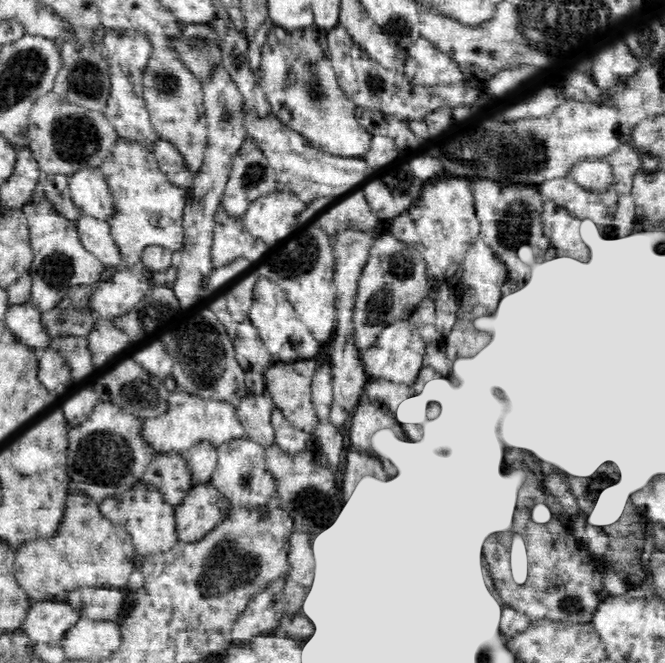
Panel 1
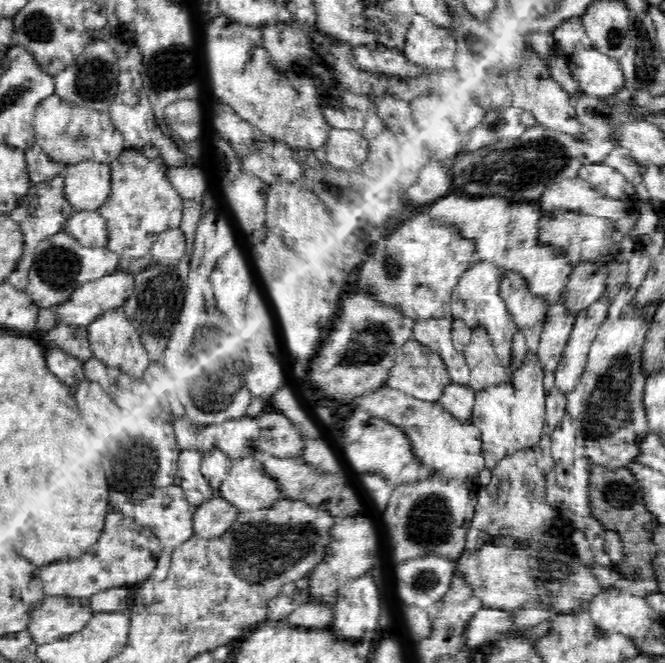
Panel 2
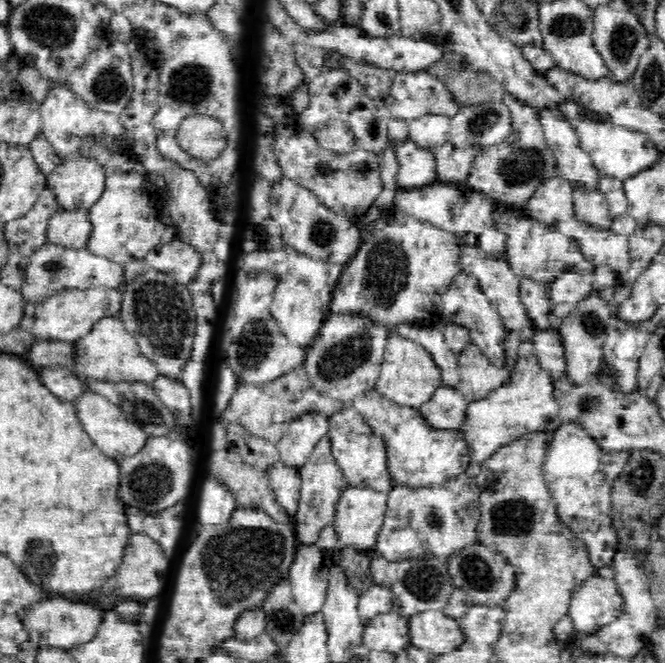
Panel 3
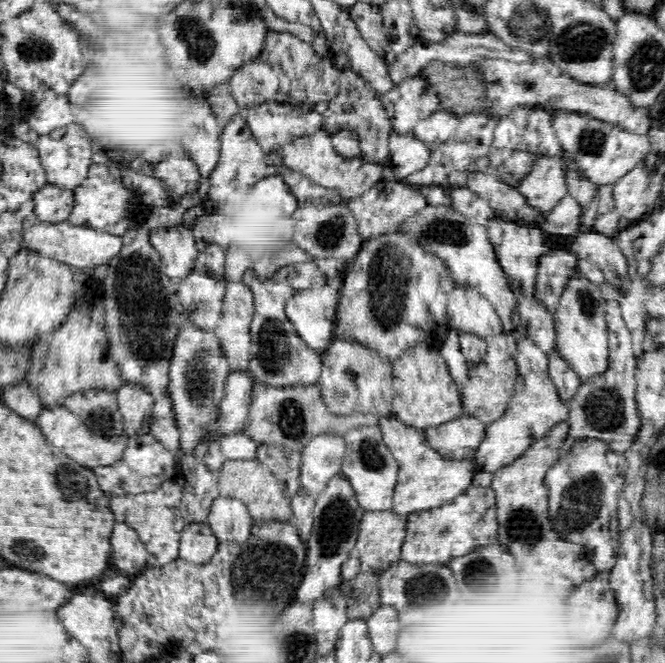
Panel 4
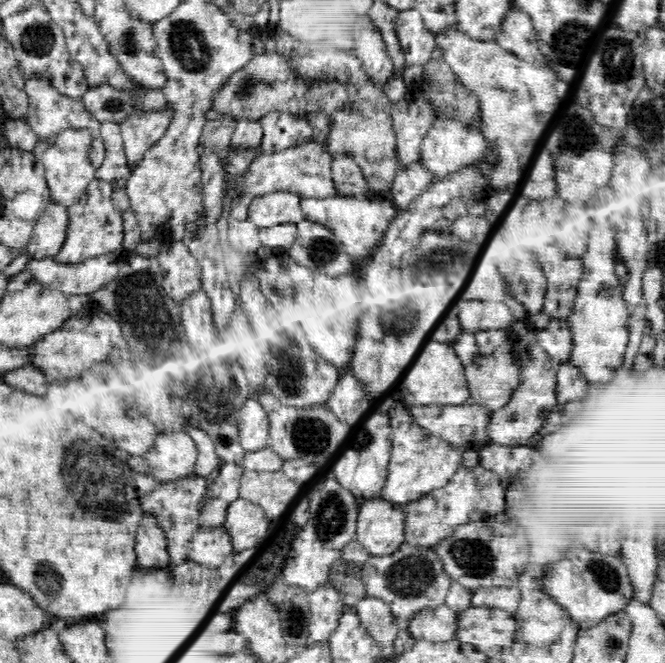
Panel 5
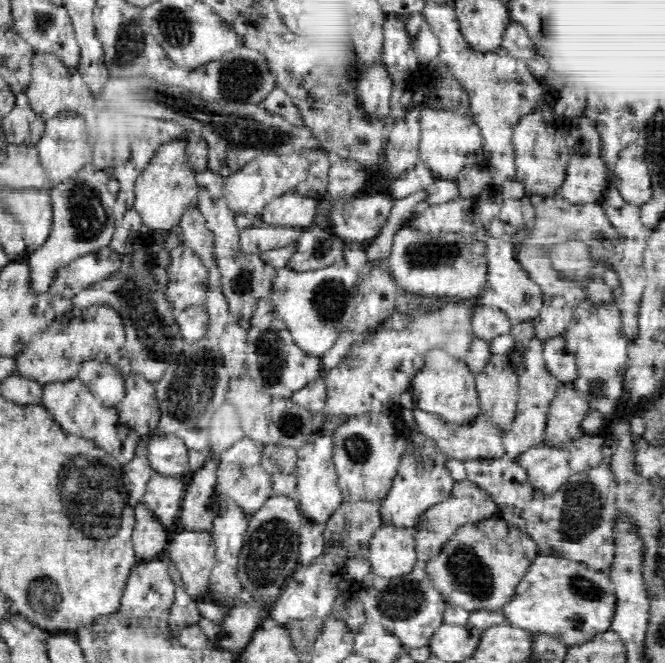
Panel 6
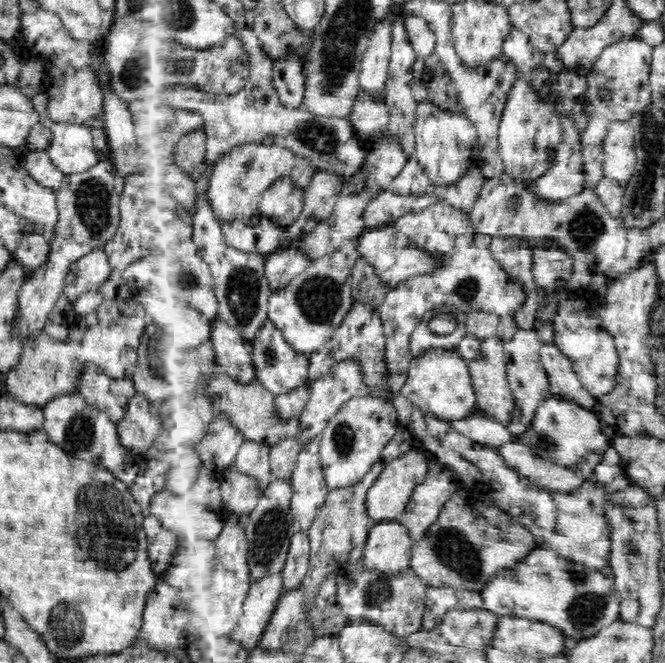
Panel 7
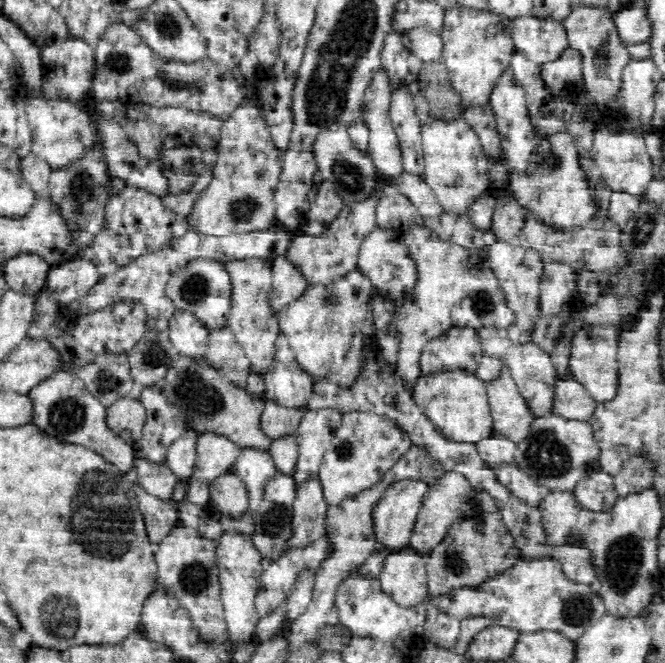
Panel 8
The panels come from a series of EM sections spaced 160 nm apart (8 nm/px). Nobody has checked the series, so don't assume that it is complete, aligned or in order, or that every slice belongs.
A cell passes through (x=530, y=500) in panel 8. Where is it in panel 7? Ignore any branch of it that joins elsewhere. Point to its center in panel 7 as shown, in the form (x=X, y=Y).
(x=546, y=476)

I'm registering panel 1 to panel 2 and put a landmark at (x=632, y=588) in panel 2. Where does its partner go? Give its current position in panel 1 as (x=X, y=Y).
(x=618, y=586)

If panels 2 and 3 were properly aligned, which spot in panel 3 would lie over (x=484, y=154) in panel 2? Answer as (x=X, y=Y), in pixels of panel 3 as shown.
(x=474, y=146)

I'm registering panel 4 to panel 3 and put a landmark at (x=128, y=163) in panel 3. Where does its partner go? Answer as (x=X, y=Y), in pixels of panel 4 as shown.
(x=114, y=154)

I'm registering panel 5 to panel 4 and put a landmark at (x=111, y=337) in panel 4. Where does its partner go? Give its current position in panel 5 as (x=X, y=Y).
(x=120, y=339)

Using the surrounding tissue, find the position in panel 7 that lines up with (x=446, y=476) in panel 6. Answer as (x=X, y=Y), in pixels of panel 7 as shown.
(x=434, y=457)

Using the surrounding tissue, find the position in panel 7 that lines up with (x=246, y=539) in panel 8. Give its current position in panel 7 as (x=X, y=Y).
(x=245, y=541)

